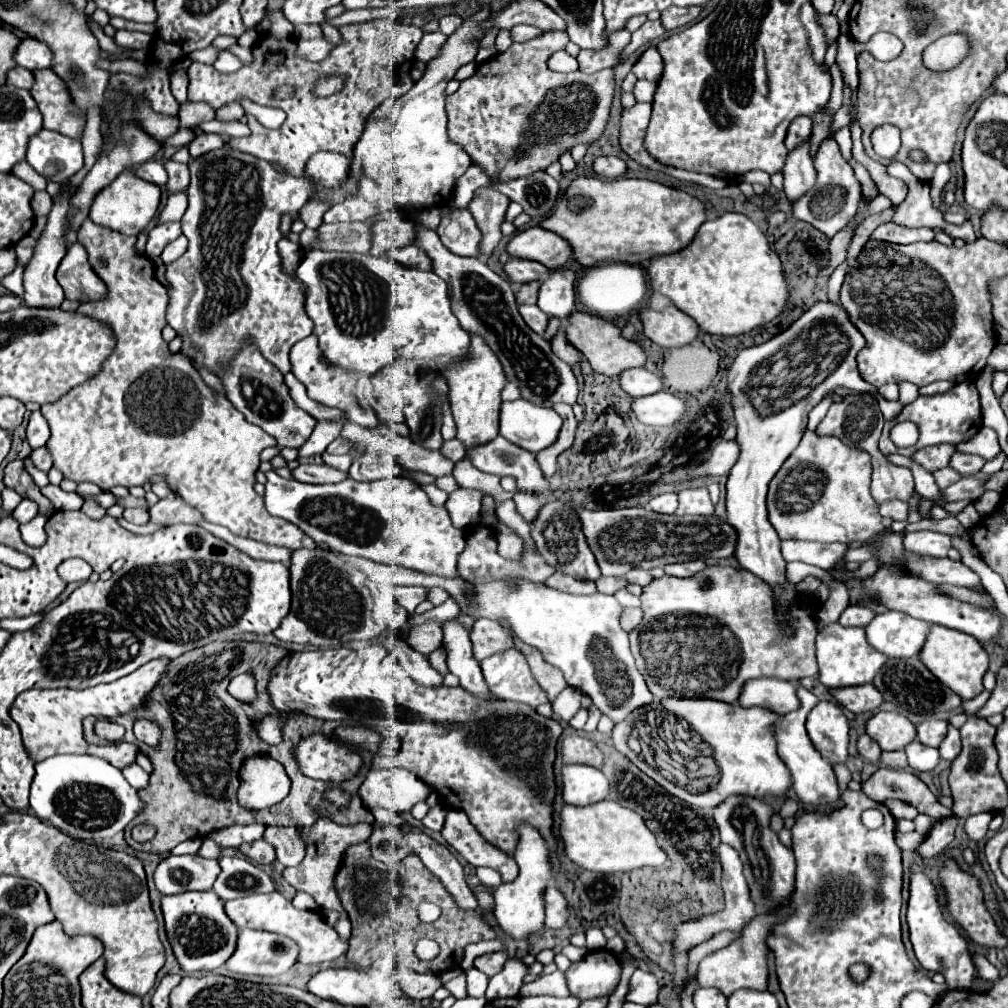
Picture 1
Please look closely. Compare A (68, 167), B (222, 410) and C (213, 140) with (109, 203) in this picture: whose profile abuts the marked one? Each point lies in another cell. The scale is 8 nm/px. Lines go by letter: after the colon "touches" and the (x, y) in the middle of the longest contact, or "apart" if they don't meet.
A: apart
B: touches (110, 228)
C: apart

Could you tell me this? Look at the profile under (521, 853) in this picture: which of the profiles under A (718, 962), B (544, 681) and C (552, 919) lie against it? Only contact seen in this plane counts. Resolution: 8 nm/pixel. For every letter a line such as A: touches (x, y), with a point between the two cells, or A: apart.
A: apart
B: apart
C: touches (543, 904)

